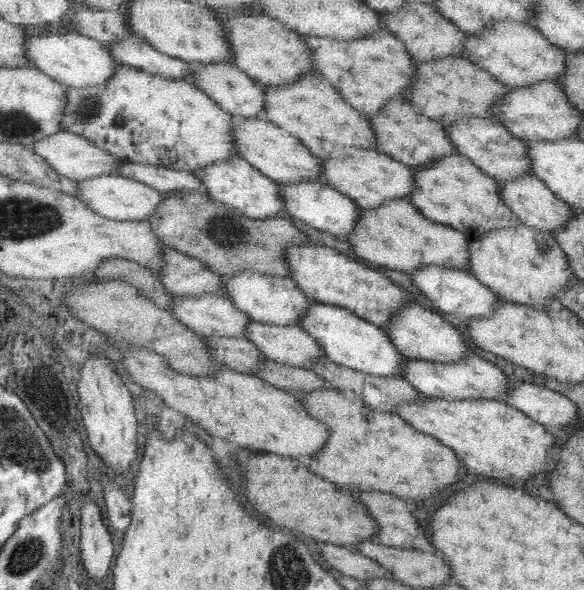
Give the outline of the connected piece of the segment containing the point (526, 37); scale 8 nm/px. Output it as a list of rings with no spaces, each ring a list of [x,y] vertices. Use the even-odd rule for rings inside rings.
[[[513,20],[497,21],[482,32],[468,33],[465,54],[509,88],[556,80],[566,69],[567,54],[563,49],[550,43],[530,23]]]

